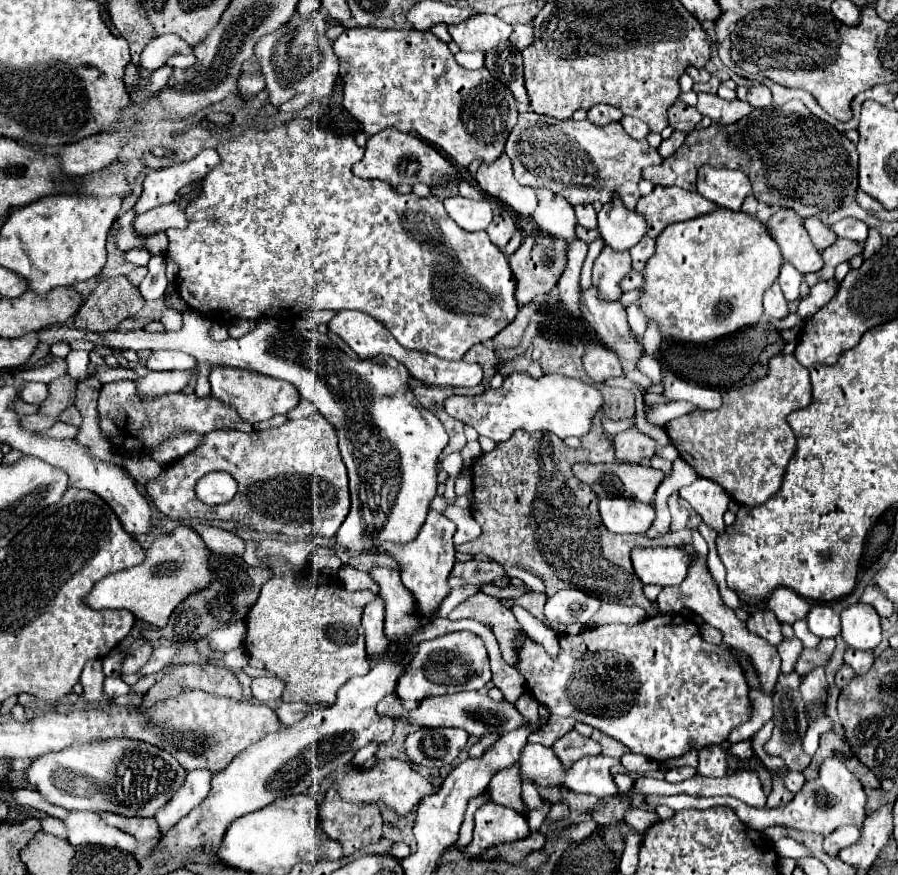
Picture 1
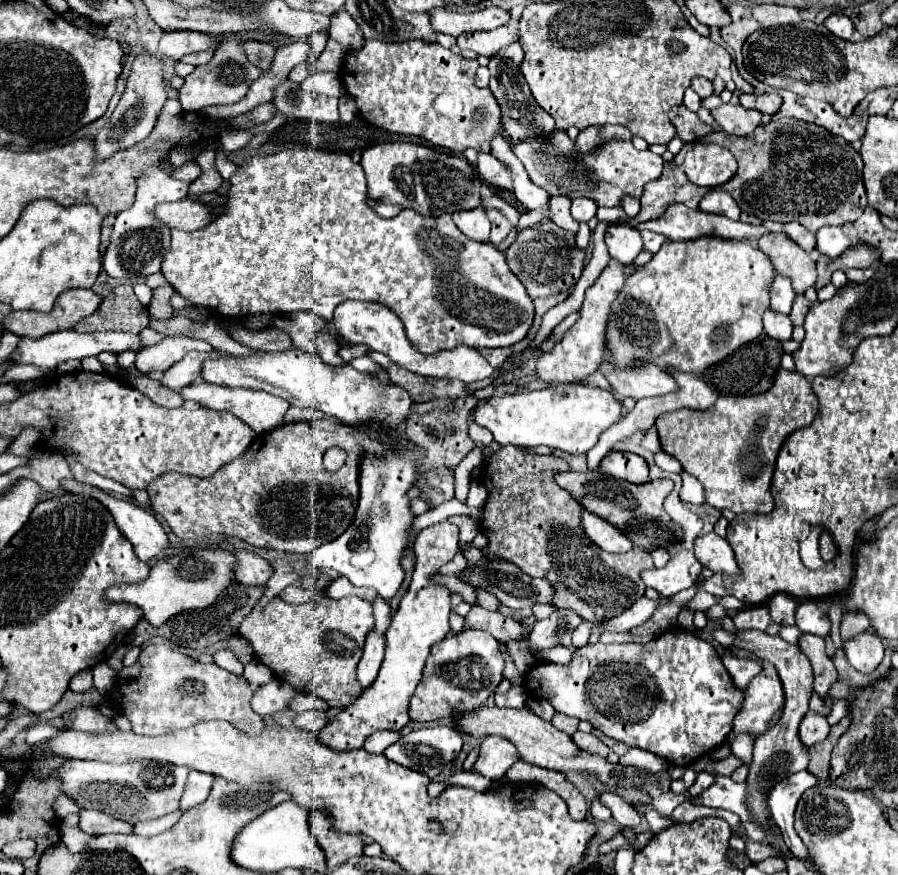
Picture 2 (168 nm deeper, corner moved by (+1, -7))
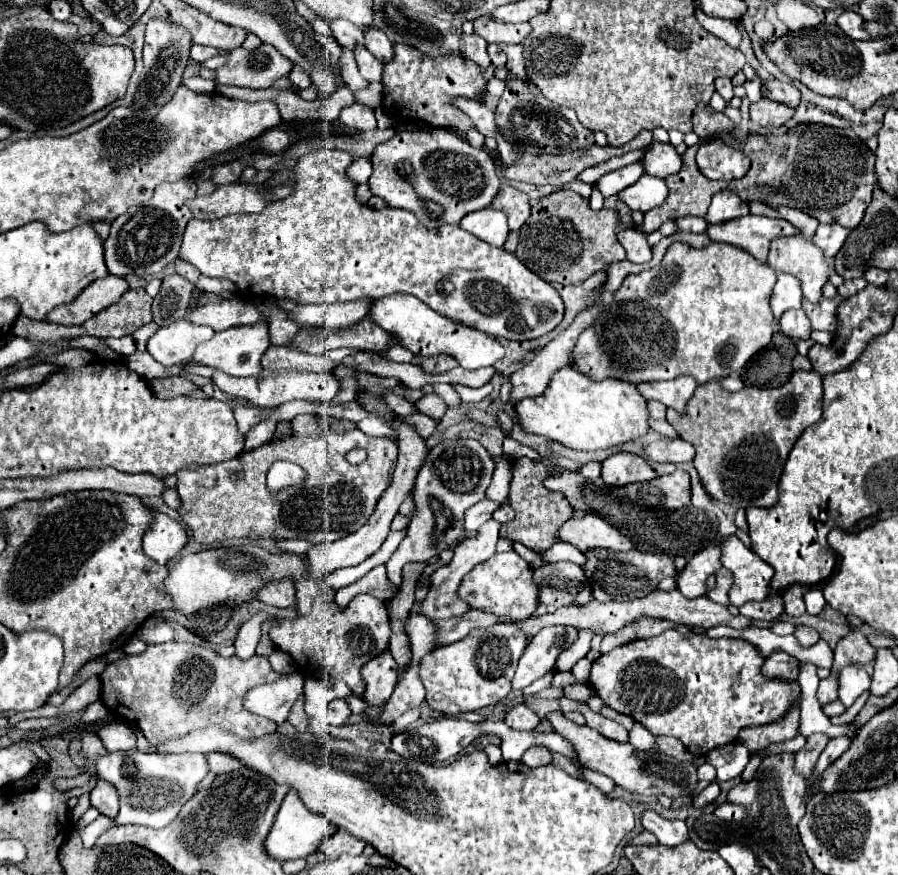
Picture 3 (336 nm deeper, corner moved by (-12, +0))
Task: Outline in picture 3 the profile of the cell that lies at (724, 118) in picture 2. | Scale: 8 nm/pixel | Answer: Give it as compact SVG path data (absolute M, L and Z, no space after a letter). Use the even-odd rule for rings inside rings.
M761 99L757 103L751 103L749 111L751 111L751 123L755 129L781 127L783 123L787 123L795 115L793 107L789 107L785 103L771 101L771 99Z

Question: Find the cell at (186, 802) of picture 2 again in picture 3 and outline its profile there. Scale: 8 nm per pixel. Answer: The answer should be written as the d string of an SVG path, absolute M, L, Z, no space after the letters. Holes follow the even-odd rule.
M209 753L207 755L207 763L209 763L209 769L213 773L217 773L217 775L231 773L231 771L243 767L243 763L239 763L239 759L229 755L229 753Z

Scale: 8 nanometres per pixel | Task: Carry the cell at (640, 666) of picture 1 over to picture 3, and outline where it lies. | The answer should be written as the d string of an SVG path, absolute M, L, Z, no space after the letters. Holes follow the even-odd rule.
M667 629L663 631L661 635L657 637L651 637L651 639L643 639L643 641L635 641L635 643L627 643L623 647L617 647L615 651L611 651L611 655L603 655L599 657L593 667L591 667L591 677L589 677L589 683L591 687L595 687L597 695L603 699L603 703L611 705L613 709L625 713L625 715L631 715L635 721L639 721L643 727L647 727L653 735L675 735L677 739L681 739L681 743L687 747L687 751L695 757L701 757L701 755L707 755L711 749L715 747L721 747L721 745L727 745L727 743L733 743L739 735L741 729L745 727L757 727L757 725L769 725L769 723L775 723L779 719L783 719L791 709L793 705L801 703L801 685L799 683L791 683L791 681L785 681L785 679L771 679L767 675L761 673L761 667L763 667L763 655L747 641L743 639L731 639L731 637L723 637L723 639L709 639L707 635L699 635L699 633L677 633L675 629Z

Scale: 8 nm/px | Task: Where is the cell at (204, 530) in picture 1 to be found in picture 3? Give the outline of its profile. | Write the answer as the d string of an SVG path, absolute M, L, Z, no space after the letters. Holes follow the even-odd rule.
M283 581L283 583L273 583L267 585L263 589L257 591L257 599L263 601L265 605L273 605L273 607L295 607L297 597L295 597L295 587L291 581Z

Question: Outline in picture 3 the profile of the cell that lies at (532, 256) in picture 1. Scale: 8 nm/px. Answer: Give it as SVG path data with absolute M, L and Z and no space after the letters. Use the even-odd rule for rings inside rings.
M563 187L541 197L533 205L527 223L519 229L515 255L547 283L581 285L603 267L625 259L625 251L615 235L617 223L619 213L615 209L591 211L589 199Z

